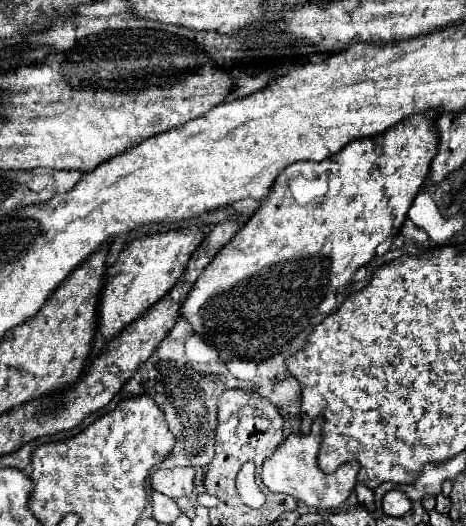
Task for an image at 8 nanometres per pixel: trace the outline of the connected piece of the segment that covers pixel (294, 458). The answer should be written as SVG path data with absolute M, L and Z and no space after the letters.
M318 416L308 434L302 434L302 432L288 434L288 438L262 464L262 482L268 490L290 494L292 498L304 502L306 506L312 506L318 510L336 510L352 494L352 490L356 486L356 474L360 470L360 464L348 462L332 474L322 472L318 468L318 450L320 450L322 426L324 426L324 418Z

